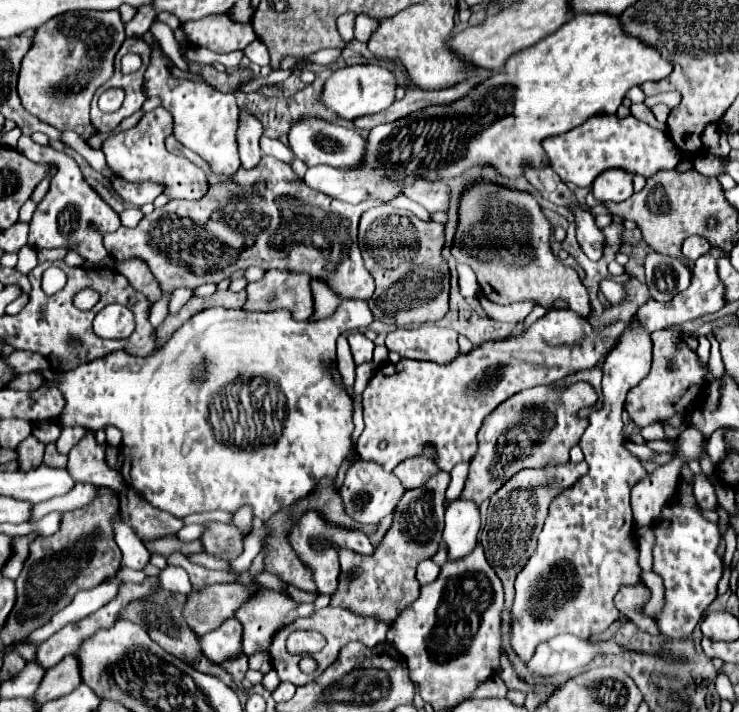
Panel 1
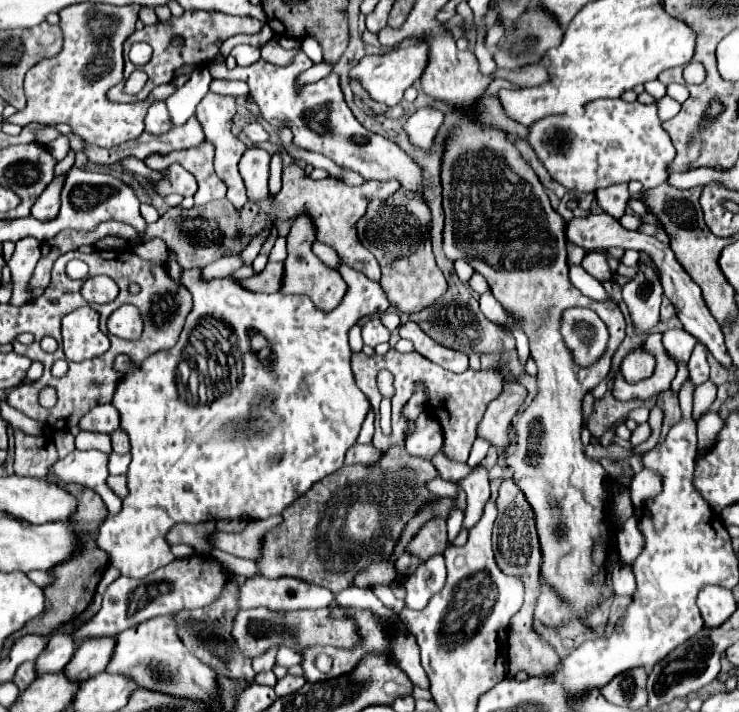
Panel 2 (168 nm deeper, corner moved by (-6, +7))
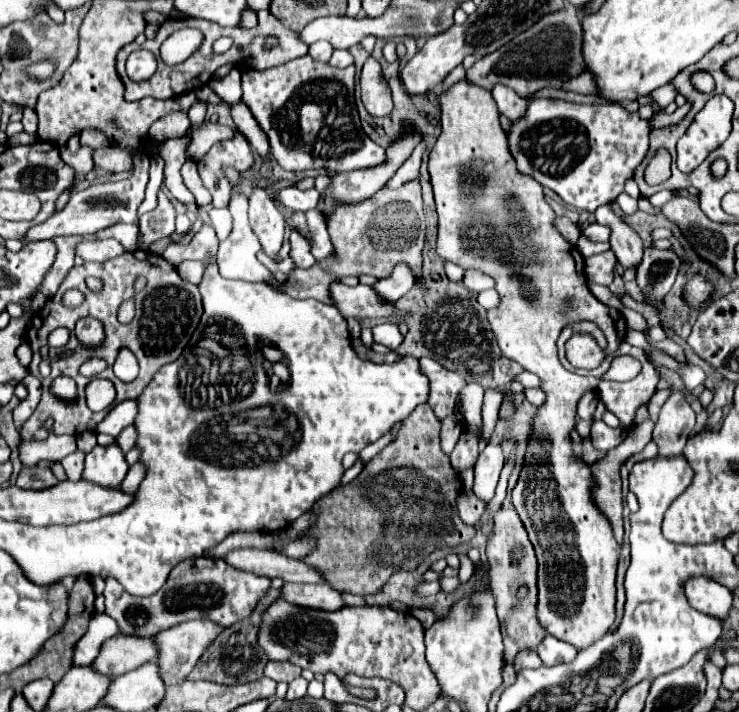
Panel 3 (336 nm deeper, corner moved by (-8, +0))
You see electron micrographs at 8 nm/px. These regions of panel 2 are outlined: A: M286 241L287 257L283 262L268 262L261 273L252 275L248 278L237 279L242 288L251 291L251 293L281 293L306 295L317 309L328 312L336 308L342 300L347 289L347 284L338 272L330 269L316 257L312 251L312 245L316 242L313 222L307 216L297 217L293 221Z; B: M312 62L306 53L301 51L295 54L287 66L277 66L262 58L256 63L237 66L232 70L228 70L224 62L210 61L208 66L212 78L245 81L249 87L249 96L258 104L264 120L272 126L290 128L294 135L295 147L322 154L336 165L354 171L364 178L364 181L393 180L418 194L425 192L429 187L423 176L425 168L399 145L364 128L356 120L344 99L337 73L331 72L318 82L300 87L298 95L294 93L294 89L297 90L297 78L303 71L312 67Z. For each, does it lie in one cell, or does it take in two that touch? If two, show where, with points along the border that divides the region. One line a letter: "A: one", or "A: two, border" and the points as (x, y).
A: two, border (283, 262), (281, 277), (278, 291)
B: one

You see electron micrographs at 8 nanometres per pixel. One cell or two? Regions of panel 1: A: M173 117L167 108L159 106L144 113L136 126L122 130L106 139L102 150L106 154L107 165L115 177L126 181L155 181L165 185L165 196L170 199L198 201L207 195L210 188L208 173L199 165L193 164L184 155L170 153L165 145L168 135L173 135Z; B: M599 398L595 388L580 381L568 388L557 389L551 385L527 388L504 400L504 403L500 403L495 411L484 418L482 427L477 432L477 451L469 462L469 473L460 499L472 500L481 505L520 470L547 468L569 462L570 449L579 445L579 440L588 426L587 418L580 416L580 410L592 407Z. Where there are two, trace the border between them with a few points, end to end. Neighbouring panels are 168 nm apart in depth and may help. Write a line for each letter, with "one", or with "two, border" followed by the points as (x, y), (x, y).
A: one
B: one

